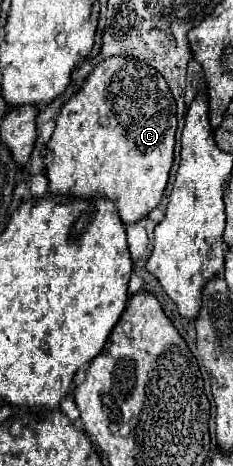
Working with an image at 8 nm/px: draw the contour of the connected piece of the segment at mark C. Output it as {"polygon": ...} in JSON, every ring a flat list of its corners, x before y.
{"polygon":[[107,58,89,74,83,88,61,108,57,116,57,126,45,152,49,192,85,200,107,198,117,206,125,226,135,224,149,216,163,198,173,162,175,130,175,100,163,76,139,58]]}

